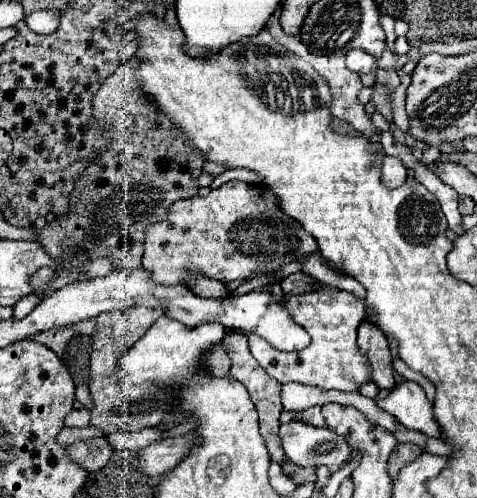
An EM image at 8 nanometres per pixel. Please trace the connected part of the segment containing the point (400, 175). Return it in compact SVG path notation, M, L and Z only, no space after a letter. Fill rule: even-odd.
M387 156L385 162L383 162L383 182L385 182L385 186L397 188L405 182L405 178L407 178L405 166L397 158Z

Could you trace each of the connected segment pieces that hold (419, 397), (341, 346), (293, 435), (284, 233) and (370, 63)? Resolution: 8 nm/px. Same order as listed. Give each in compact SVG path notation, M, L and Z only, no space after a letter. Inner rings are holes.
M401 380L395 384L395 388L385 396L383 400L377 402L377 406L391 416L395 416L405 428L419 430L427 436L439 438L439 426L433 418L431 404L425 398L423 388L417 382Z
M321 286L317 290L291 296L291 300L283 302L283 308L293 316L297 324L301 324L309 336L313 338L309 348L301 350L297 358L289 358L289 354L283 354L279 350L273 350L269 343L258 337L253 332L245 332L249 340L249 350L257 358L257 362L273 376L275 380L287 384L287 382L299 382L305 386L317 386L321 390L341 390L341 392L353 392L361 384L369 380L367 370L367 358L357 350L355 338L357 328L365 318L363 300L353 296L351 292L333 288L333 286Z
M299 420L283 424L279 436L287 460L303 468L337 468L345 464L351 454L345 438L337 436L333 430L315 428Z
M231 180L231 182L221 184L217 190L211 190L207 196L185 198L181 202L173 202L163 222L147 226L143 266L153 272L153 280L157 284L193 286L197 281L197 270L203 272L207 278L215 278L219 282L245 280L245 278L251 278L253 274L271 272L295 260L299 262L315 250L317 250L317 244L313 236L309 236L293 218L285 216L279 210L273 192L269 192L267 188L263 190L263 186L257 186L257 184Z
M349 50L347 56L345 56L345 64L351 72L357 72L357 74L365 74L365 72L371 72L373 66L375 66L375 58L371 54L365 54L363 50Z

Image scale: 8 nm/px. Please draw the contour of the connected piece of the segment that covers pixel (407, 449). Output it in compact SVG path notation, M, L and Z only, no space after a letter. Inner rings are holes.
M397 444L397 448L393 450L393 454L389 456L389 462L387 462L387 470L389 470L389 476L391 478L395 478L397 476L397 472L405 466L405 464L409 464L409 462L413 462L419 454L421 454L423 450L417 446L417 444Z

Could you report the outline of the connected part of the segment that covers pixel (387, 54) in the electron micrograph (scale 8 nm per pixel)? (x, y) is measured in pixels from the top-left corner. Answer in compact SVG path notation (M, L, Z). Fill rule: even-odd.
M385 42L385 47L381 58L377 58L377 66L383 68L383 70L395 70L398 64L405 64L409 61L409 56L405 55L405 58L397 58Z

